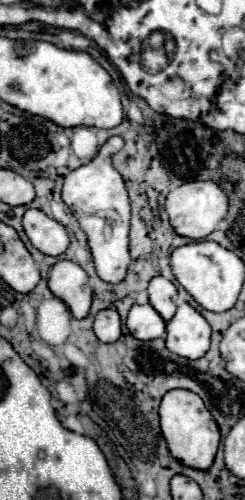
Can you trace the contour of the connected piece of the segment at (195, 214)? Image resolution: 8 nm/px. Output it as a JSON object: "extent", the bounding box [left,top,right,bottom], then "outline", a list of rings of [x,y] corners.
{"extent":[164,181,228,241],"outline":[[[190,181],[190,183],[184,183],[184,185],[170,191],[164,207],[166,207],[166,213],[170,217],[170,225],[174,227],[174,231],[178,235],[188,237],[192,241],[202,241],[226,217],[228,197],[214,181]]]}

